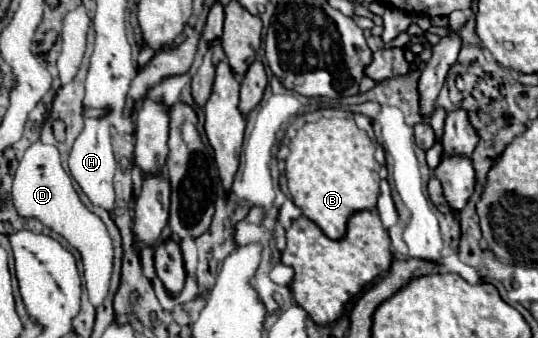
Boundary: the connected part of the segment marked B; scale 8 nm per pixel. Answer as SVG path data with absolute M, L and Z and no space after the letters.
M322 118L314 124L304 124L290 142L290 156L286 158L288 190L302 214L320 226L328 238L340 240L352 214L376 208L380 164L374 152L376 148L368 134L348 118Z

